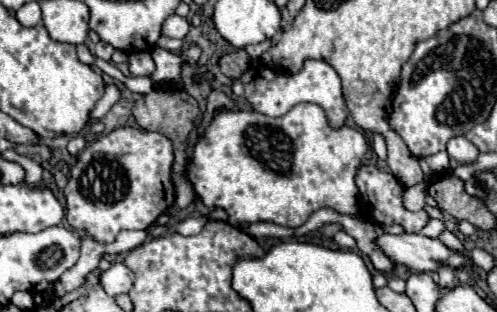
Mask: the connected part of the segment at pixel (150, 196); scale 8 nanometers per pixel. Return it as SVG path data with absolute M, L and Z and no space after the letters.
M126 126L100 136L80 152L78 162L72 166L68 184L64 188L68 224L74 230L82 230L84 234L104 244L112 242L120 234L120 230L146 230L152 222L158 220L162 212L166 212L170 202L174 202L174 188L170 180L172 160L172 142L158 132L144 132Z

